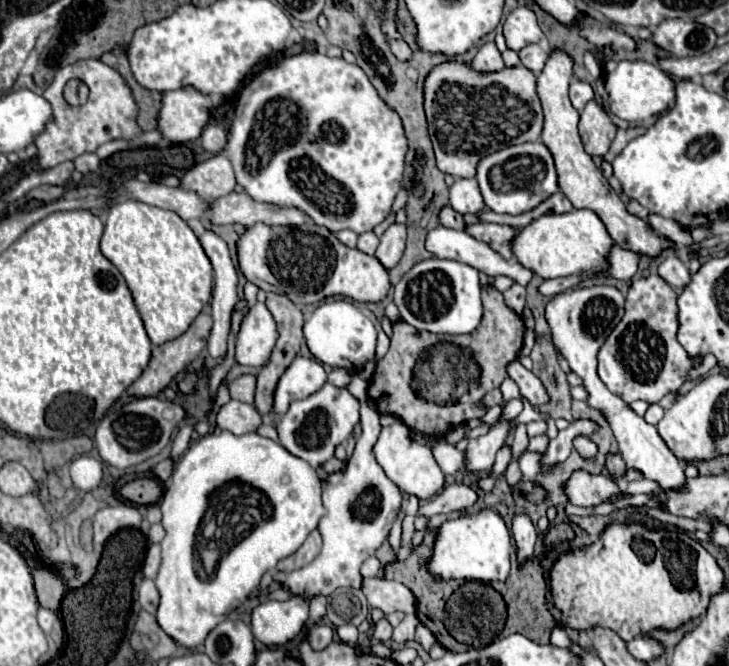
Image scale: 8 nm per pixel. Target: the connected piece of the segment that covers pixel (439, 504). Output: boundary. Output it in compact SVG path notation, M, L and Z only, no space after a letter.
M454 484L454 486L446 486L436 500L428 500L422 502L418 514L424 516L434 516L438 512L452 512L452 510L464 510L470 508L474 502L478 500L478 494L472 486L468 484Z

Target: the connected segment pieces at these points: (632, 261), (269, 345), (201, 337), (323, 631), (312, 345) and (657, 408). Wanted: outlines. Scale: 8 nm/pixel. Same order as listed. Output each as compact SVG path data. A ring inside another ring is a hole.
M614 244L614 248L610 250L610 256L608 256L610 270L606 274L612 278L630 280L634 276L634 272L638 270L638 260L640 260L638 254L628 252L628 250L620 248L618 244Z
M254 304L244 314L236 336L234 360L242 366L264 366L276 344L278 330L270 310L264 304Z
M198 314L198 318L190 324L190 328L182 336L178 336L176 340L170 340L170 342L166 342L162 346L154 346L152 348L150 364L146 366L146 370L142 372L142 376L128 388L128 394L136 396L136 398L158 396L170 384L170 380L176 374L180 374L206 348L206 340L210 336L210 330L212 330L212 316L210 314Z
M314 626L308 634L312 648L326 648L332 642L332 630L328 626Z
M346 300L328 302L328 304L322 304L320 308L316 308L312 318L306 320L306 324L304 324L304 336L306 336L306 344L308 344L310 352L320 362L324 362L332 368L352 370L352 374L354 374L354 372L362 370L366 360L374 358L376 328L370 322L370 318L366 318L356 306L352 306Z
M650 404L646 414L644 414L644 420L648 424L658 424L662 420L662 416L664 416L664 408L660 404Z

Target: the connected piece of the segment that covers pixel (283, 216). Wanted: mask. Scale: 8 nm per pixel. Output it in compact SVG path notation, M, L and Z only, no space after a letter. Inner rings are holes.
M230 192L224 198L212 202L210 220L214 224L242 224L252 226L256 222L264 224L282 224L282 226L300 226L310 218L298 208L278 208L276 204L262 204L246 196L246 192Z

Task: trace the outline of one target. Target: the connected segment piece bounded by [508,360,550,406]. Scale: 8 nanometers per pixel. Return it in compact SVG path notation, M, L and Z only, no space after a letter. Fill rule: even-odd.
M514 360L508 366L508 374L520 386L520 396L524 400L528 400L532 406L542 406L550 400L544 384L538 380L538 376L534 376L530 370L526 370L518 360Z

